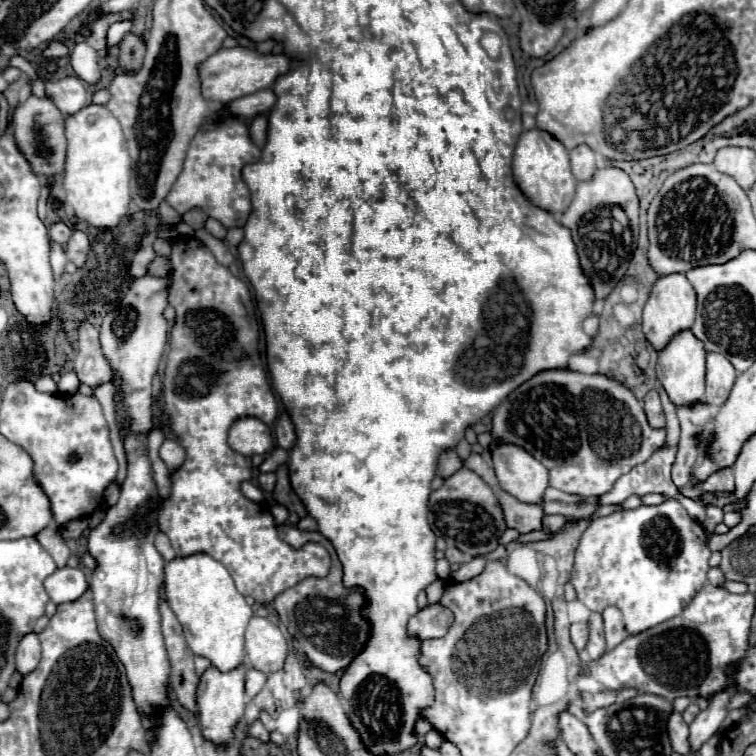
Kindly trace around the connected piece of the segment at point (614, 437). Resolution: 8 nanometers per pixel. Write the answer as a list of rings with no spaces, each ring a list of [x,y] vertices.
[[[555,369],[543,371],[519,385],[509,397],[495,409],[493,413],[493,429],[491,437],[495,445],[519,445],[537,461],[541,461],[547,469],[559,467],[563,463],[569,465],[603,465],[603,485],[601,489],[585,489],[579,495],[603,495],[607,493],[615,481],[629,473],[635,465],[645,463],[659,447],[665,445],[665,429],[651,429],[645,417],[645,411],[631,389],[627,389],[621,381],[607,377],[607,375],[583,375],[569,369]]]

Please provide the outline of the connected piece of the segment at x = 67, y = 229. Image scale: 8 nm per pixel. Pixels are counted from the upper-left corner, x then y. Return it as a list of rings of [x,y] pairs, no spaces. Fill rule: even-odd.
[[[57,221],[57,223],[53,223],[53,225],[49,227],[49,235],[51,235],[51,239],[57,241],[57,243],[61,243],[61,245],[67,243],[71,231],[73,231],[73,227],[67,225],[67,223],[63,223],[63,221]]]

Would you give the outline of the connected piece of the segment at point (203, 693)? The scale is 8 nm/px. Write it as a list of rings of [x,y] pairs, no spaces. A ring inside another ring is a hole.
[[[241,663],[237,669],[229,673],[221,673],[217,667],[209,667],[201,675],[201,683],[197,689],[197,705],[199,705],[199,731],[203,737],[215,741],[215,743],[229,743],[233,739],[233,727],[243,717],[245,709],[245,675],[247,667]]]

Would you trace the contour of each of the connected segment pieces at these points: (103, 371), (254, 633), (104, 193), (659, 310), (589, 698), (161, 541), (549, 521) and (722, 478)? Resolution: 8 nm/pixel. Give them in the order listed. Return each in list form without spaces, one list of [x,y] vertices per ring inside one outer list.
[[[89,321],[79,325],[77,333],[77,357],[75,357],[75,373],[81,383],[89,387],[99,387],[109,383],[113,377],[113,369],[109,361],[105,361],[101,343],[99,343],[99,329]]]
[[[255,615],[245,631],[245,651],[251,667],[263,673],[275,673],[285,663],[287,639],[275,623]]]
[[[87,105],[79,113],[65,117],[65,137],[67,137],[67,161],[65,161],[65,175],[63,175],[63,191],[65,203],[71,207],[73,215],[79,221],[85,221],[97,229],[111,229],[117,227],[129,211],[131,201],[131,157],[127,149],[127,141],[121,133],[119,121],[103,107],[103,105]]]
[[[671,273],[671,275],[659,277],[651,289],[649,301],[645,303],[645,311],[643,311],[643,333],[645,333],[647,341],[657,351],[663,349],[677,331],[693,325],[695,307],[697,307],[697,295],[693,293],[693,285],[687,281],[685,275]]]
[[[599,691],[599,693],[581,693],[581,699],[585,701],[585,713],[593,713],[595,709],[609,707],[617,701],[619,691]]]
[[[157,533],[157,537],[155,537],[155,547],[157,547],[157,551],[163,555],[165,561],[171,561],[171,559],[175,557],[175,551],[173,551],[173,547],[171,547],[171,543],[169,543],[169,537],[167,537],[165,533]]]
[[[549,515],[549,517],[543,519],[543,529],[545,529],[545,531],[559,531],[559,529],[563,529],[567,523],[577,523],[577,521],[579,521],[579,519],[575,519],[575,517],[567,519],[565,515]]]
[[[725,467],[719,469],[717,473],[709,475],[705,481],[697,481],[697,485],[693,485],[695,489],[707,489],[711,493],[733,493],[735,489],[735,479],[733,479],[733,469]]]

